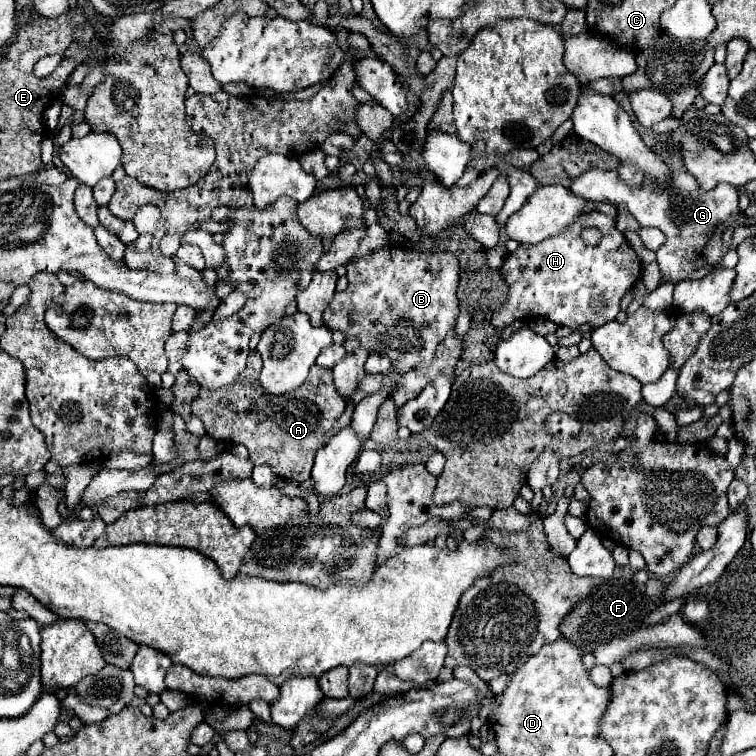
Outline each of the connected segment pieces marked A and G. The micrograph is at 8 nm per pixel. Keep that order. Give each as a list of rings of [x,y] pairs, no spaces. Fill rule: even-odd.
[[[252,351],[248,355],[246,369],[238,375],[238,381],[234,381],[234,385],[226,385],[222,389],[214,389],[214,391],[200,389],[200,395],[192,401],[192,415],[202,419],[204,427],[206,427],[206,433],[210,437],[226,441],[226,443],[242,443],[242,445],[246,445],[254,465],[264,465],[266,463],[266,465],[270,465],[270,469],[272,469],[272,473],[276,477],[286,477],[286,479],[292,479],[296,483],[302,483],[302,481],[310,479],[314,453],[324,445],[324,435],[334,427],[338,417],[344,413],[346,401],[336,391],[332,371],[322,369],[318,365],[314,365],[310,369],[308,379],[294,393],[288,393],[284,397],[264,397],[264,391],[262,391],[262,387],[258,383],[260,369],[262,369],[262,359],[260,359],[260,355],[256,351]]]
[[[590,169],[570,185],[570,191],[588,201],[610,203],[616,209],[624,207],[642,227],[660,229],[666,235],[666,243],[656,253],[656,259],[662,271],[662,281],[670,281],[672,285],[690,279],[698,271],[696,261],[708,241],[716,233],[724,231],[726,223],[740,213],[736,187],[722,183],[716,185],[712,191],[700,191],[698,181],[688,171],[678,169],[672,173],[670,189],[662,189],[662,185],[654,185],[650,181],[644,181],[644,185],[640,187],[630,187],[618,177],[616,171]]]

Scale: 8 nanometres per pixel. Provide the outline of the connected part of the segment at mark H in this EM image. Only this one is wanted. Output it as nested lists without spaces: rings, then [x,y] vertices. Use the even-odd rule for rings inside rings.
[[[590,211],[580,215],[566,233],[558,233],[558,237],[548,237],[538,245],[524,247],[520,245],[514,253],[504,259],[500,267],[502,279],[508,283],[508,299],[506,303],[494,311],[492,325],[502,329],[514,321],[526,319],[550,319],[556,325],[570,327],[574,331],[584,325],[602,327],[608,321],[614,321],[620,313],[620,299],[636,285],[642,275],[642,263],[626,237],[618,233],[616,219],[598,211]],[[586,227],[594,227],[602,233],[598,245],[590,247],[580,237]],[[592,295],[600,295],[606,305],[600,311],[592,311],[590,299]]]

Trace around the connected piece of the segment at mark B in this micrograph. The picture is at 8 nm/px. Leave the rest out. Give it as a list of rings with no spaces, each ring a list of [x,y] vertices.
[[[386,245],[380,251],[372,251],[346,263],[348,287],[346,291],[336,293],[326,307],[324,325],[328,329],[338,329],[344,335],[358,337],[368,353],[386,355],[390,361],[402,361],[402,367],[416,367],[434,357],[438,343],[444,341],[446,333],[456,323],[458,271],[458,259],[452,253],[422,253],[408,247]]]

